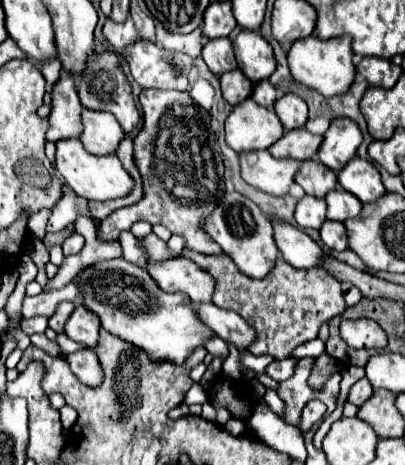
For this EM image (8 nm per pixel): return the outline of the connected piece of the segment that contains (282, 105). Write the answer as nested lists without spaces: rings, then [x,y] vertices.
[[[284,94],[276,100],[274,104],[274,110],[284,126],[284,130],[294,130],[294,128],[300,128],[306,124],[308,120],[308,108],[306,108],[306,102],[296,96],[296,94]]]

